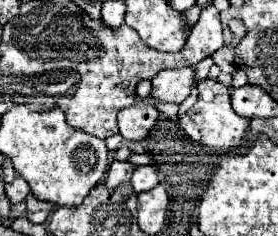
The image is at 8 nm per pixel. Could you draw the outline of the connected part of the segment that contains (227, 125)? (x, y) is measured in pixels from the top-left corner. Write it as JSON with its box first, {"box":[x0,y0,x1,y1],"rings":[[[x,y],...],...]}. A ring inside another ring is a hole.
{"box":[179,80,249,152],"rings":[[[201,80],[197,90],[199,90],[197,102],[187,114],[183,114],[179,118],[179,126],[185,130],[185,134],[191,140],[197,140],[205,146],[211,146],[217,152],[227,152],[231,146],[239,146],[241,138],[249,126],[249,120],[235,114],[235,110],[231,108],[229,88],[223,86],[219,80]]]}

